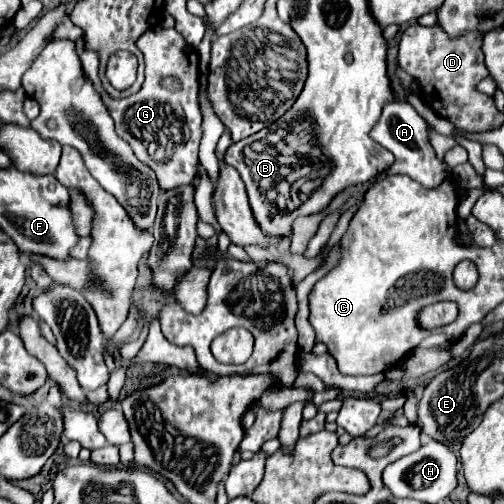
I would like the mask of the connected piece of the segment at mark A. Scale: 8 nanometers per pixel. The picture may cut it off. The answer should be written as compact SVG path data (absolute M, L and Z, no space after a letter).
M391 100L391 102L387 102L387 104L383 106L383 116L381 116L379 124L373 128L371 138L373 138L375 142L379 142L383 148L391 150L391 152L395 154L395 158L397 158L395 164L393 164L389 170L385 170L381 176L377 176L375 184L381 182L381 178L385 178L385 176L407 174L407 176L411 176L413 180L421 182L423 186L435 188L437 184L441 184L441 182L447 178L447 174L451 174L449 166L447 166L443 160L437 158L433 146L429 144L425 120L423 120L423 118L415 112L415 108L413 108L409 102L405 102L405 100Z

